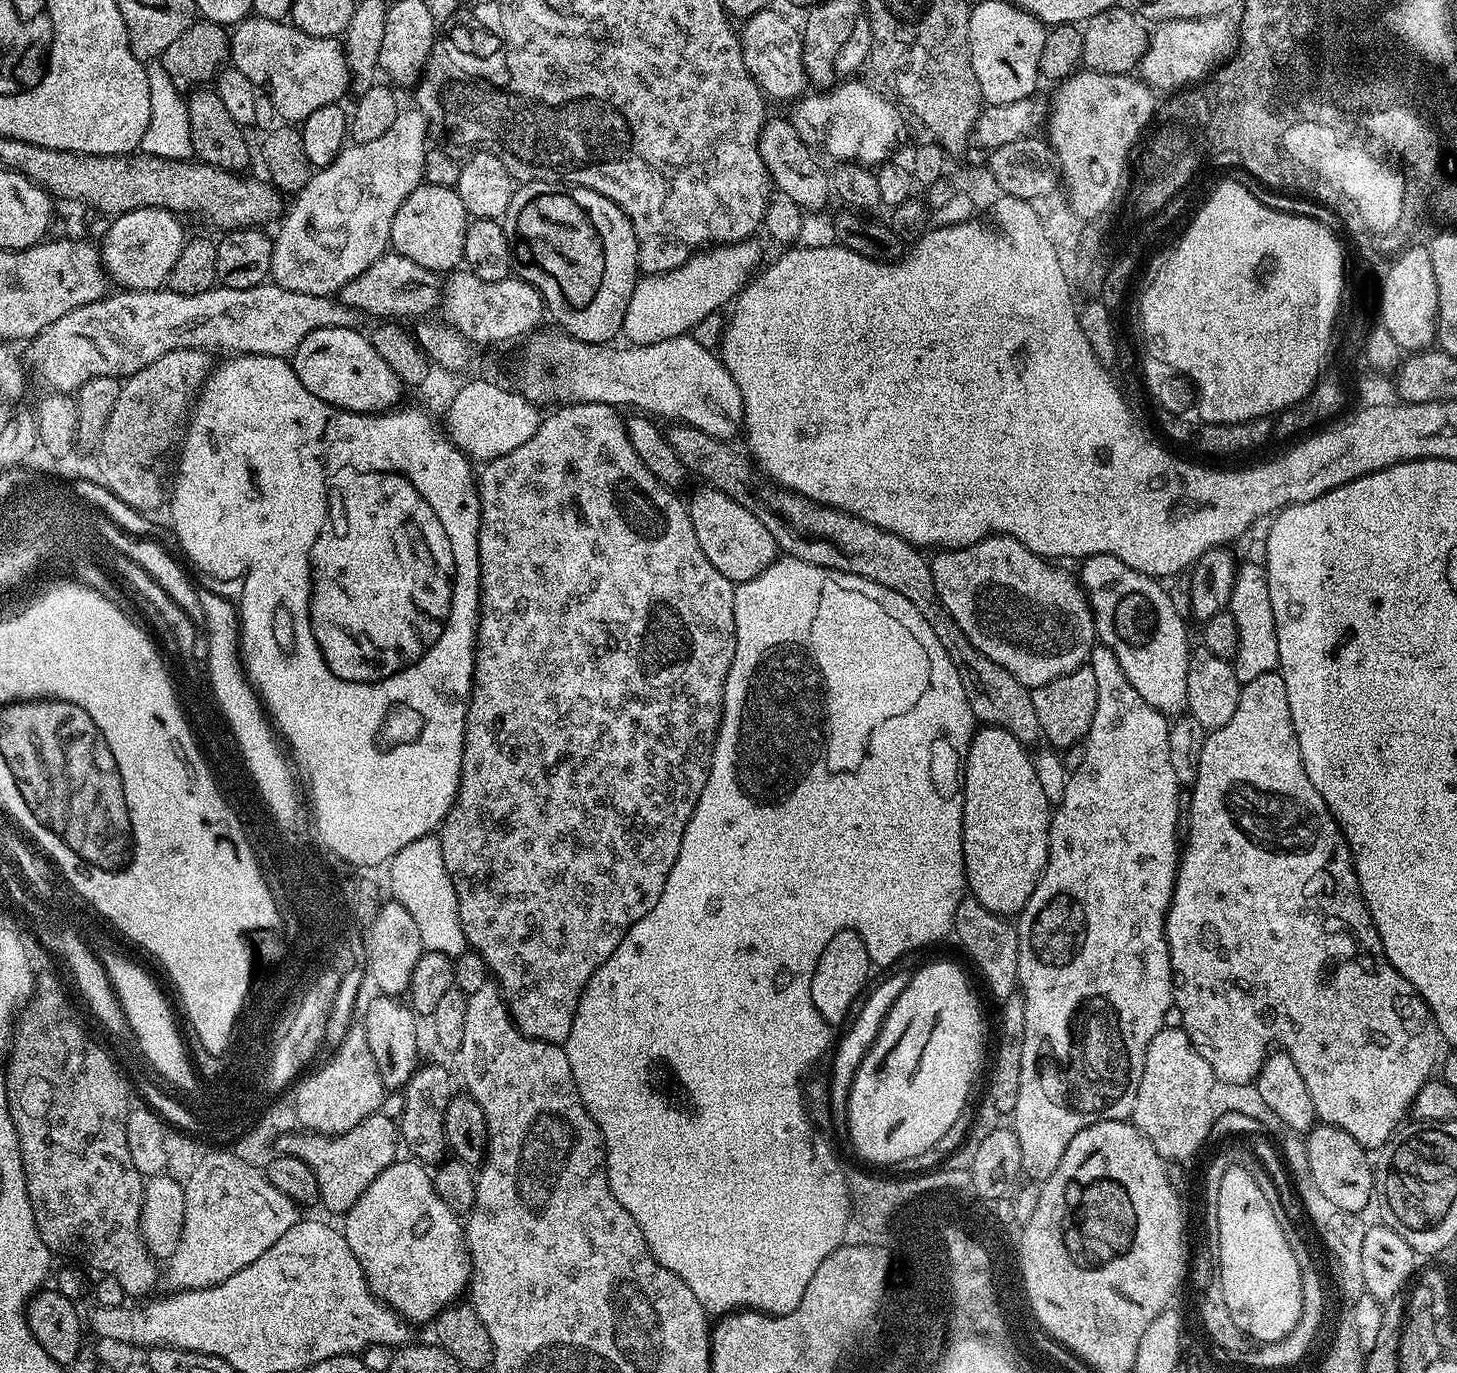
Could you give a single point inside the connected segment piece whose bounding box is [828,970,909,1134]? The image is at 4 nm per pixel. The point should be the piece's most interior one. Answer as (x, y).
(863, 1032)

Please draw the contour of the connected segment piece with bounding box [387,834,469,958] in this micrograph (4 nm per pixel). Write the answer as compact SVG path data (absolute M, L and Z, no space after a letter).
M439 835L423 836L410 842L410 846L402 846L402 850L392 856L387 868L388 884L392 887L391 899L410 910L410 918L414 918L418 925L418 934L425 949L453 958L459 958L464 948L466 952L469 942L462 930L454 882L450 882L450 874L446 874L446 862L442 862Z

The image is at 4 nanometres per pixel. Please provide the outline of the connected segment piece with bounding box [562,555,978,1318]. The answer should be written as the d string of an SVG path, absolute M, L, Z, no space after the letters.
M781 555L781 556L780 556L780 557L779 557L779 558L778 558L778 559L777 559L777 560L775 560L775 561L774 561L774 563L773 563L773 564L771 564L771 565L770 565L770 566L769 566L769 568L767 568L767 569L766 569L766 570L762 570L762 574L758 574L758 578L750 578L750 579L749 579L749 580L747 580L747 581L746 581L746 582L745 582L745 584L737 584L737 585L735 585L735 590L736 590L736 593L735 593L735 594L734 594L734 626L735 626L735 627L736 627L736 649L735 649L735 650L734 650L734 662L733 662L733 663L732 663L732 669L731 669L731 670L730 670L730 674L729 674L729 675L728 675L728 677L727 677L727 678L726 678L726 686L725 686L725 687L724 687L724 713L722 713L722 715L720 715L720 729L719 729L719 730L718 730L718 731L717 731L717 732L716 732L716 743L715 743L715 745L714 745L714 747L713 747L713 750L712 750L712 765L711 765L711 766L710 766L710 770L709 770L709 771L708 771L708 781L707 781L707 782L706 782L706 786L705 786L705 787L704 787L704 789L703 789L703 790L702 790L702 794L701 794L701 795L700 795L700 797L699 797L699 798L698 798L698 802L697 802L697 803L696 803L696 809L695 809L695 810L694 810L694 814L693 814L693 815L692 815L692 817L691 817L691 818L689 818L689 819L688 819L688 825L687 825L687 826L686 826L686 830L685 830L685 831L684 831L684 841L683 841L683 842L682 842L682 846L681 846L681 847L680 847L680 853L679 853L679 854L678 854L678 858L677 858L677 859L676 859L676 861L675 861L675 862L674 862L674 866L673 866L673 867L672 867L672 869L671 869L671 870L670 870L670 874L669 874L669 875L668 875L668 881L667 881L667 882L666 882L666 886L665 886L665 887L664 887L664 889L663 889L663 890L662 890L662 898L658 898L658 902L657 902L657 903L656 903L656 904L655 904L655 906L654 906L654 907L652 907L652 908L651 908L651 910L649 910L649 912L647 912L647 914L646 914L646 915L644 915L644 917L642 917L642 919L640 919L640 920L639 920L639 921L638 921L638 922L634 922L634 926L630 926L630 930L629 930L629 931L628 931L628 932L627 932L627 933L626 933L626 934L625 934L625 935L624 935L624 937L623 937L623 938L622 938L622 942L621 942L621 943L620 943L620 944L619 944L619 945L618 945L618 946L617 946L617 947L616 947L616 949L615 949L615 950L614 950L614 954L610 954L610 958L606 958L606 962L602 962L602 966L598 966L598 970L597 970L597 971L596 971L596 972L595 972L595 974L593 974L593 975L592 975L592 977L590 977L590 978L589 978L589 980L588 980L588 985L586 985L586 986L585 986L585 988L584 988L584 992L583 992L583 994L582 994L582 995L581 995L581 996L580 996L580 1001L579 1001L579 1002L578 1002L578 1006L577 1006L577 1007L576 1007L576 1013L575 1013L575 1014L574 1014L574 1018L573 1018L573 1019L572 1019L572 1029L571 1029L571 1030L570 1030L570 1034L569 1034L569 1035L568 1035L568 1039L567 1039L567 1040L565 1040L565 1041L564 1041L564 1043L563 1043L563 1045L562 1045L562 1047L563 1047L563 1050L564 1050L564 1053L565 1053L565 1054L566 1054L566 1058L567 1058L567 1059L568 1059L568 1061L569 1061L569 1062L570 1062L570 1074L571 1074L571 1075L572 1075L572 1077L573 1077L573 1078L574 1078L574 1086L575 1086L575 1087L576 1087L576 1092L577 1092L577 1094L579 1094L579 1095L580 1095L580 1100L581 1100L581 1101L582 1101L582 1103L584 1103L584 1105L585 1105L585 1106L586 1106L586 1110L587 1110L587 1111L588 1111L588 1113L589 1113L589 1114L590 1114L590 1118L594 1118L594 1122L595 1122L595 1123L596 1123L596 1124L597 1124L597 1126L598 1126L598 1127L599 1127L599 1128L600 1128L600 1133L601 1133L601 1134L602 1134L602 1138L603 1138L603 1139L604 1139L604 1155L605 1155L605 1156L607 1156L607 1158L608 1158L608 1185L609 1185L609 1186L610 1186L610 1190L611 1190L611 1191L612 1191L612 1193L613 1193L613 1194L614 1194L614 1198L618 1198L618 1202L622 1202L622 1206L623 1206L623 1207L624 1207L624 1209L626 1209L626 1210L627 1210L627 1212L628 1212L628 1213L629 1213L629 1214L630 1214L630 1218L634 1218L634 1222L638 1222L638 1230L642 1230L642 1234L643 1234L643 1235L644 1235L644 1237L645 1237L645 1238L646 1238L646 1242L647 1242L647 1243L648 1243L648 1248L649 1248L649 1250L651 1250L651 1251L652 1251L652 1257L654 1257L654 1258L655 1258L655 1260L657 1260L657 1262L658 1262L658 1263L660 1263L660 1264L661 1264L661 1265L662 1265L662 1266L666 1266L666 1270L670 1270L670 1271L671 1271L671 1272L672 1272L672 1273L673 1273L673 1274L675 1274L675 1276L677 1276L677 1277L678 1277L678 1278L682 1278L682 1282L686 1282L686 1286L690 1286L690 1290L694 1290L694 1298L698 1298L698 1302L702 1302L702 1306L703 1306L703 1307L704 1307L704 1310L705 1310L705 1312L707 1312L707 1313L709 1313L709 1314L711 1314L711 1315L712 1315L712 1316L713 1316L713 1317L716 1317L716 1318L720 1318L720 1317L723 1317L723 1316L724 1316L724 1315L725 1315L725 1314L732 1314L732 1313L735 1313L735 1312L736 1312L736 1311L737 1311L737 1310L751 1310L751 1311L753 1311L753 1312L765 1312L765 1314L767 1314L767 1316L779 1316L779 1315L780 1315L780 1314L781 1314L781 1313L787 1313L787 1310L789 1310L789 1309L790 1309L790 1308L792 1308L792 1306L793 1306L793 1305L799 1305L799 1304L798 1304L798 1301L799 1301L799 1299L800 1299L800 1294L801 1294L801 1292L802 1292L802 1291L803 1291L803 1290L804 1290L804 1285L805 1285L805 1284L807 1284L807 1283L808 1283L808 1277L809 1277L809 1276L811 1276L811 1274L812 1274L812 1271L813 1271L813 1269L814 1269L814 1268L816 1268L816 1264L818 1264L818 1263L820 1263L820 1260L823 1260L823 1256L824 1256L824 1253L825 1253L825 1252L828 1252L828 1249L830 1249L830 1248L834 1248L834 1245L836 1245L836 1240L839 1240L839 1238L840 1238L840 1233L842 1233L842 1232L843 1232L843 1231L844 1231L844 1229L845 1229L845 1221L846 1221L846 1216L847 1216L847 1215L848 1215L848 1214L849 1214L849 1198L848 1198L848 1191L847 1191L847 1190L846 1190L846 1185L845 1185L845 1180L841 1180L841 1177L840 1177L840 1171L837 1171L837 1167L836 1167L836 1163L833 1163L833 1157L834 1157L834 1155L835 1155L835 1154L836 1154L836 1152L834 1152L834 1153L832 1153L832 1154L829 1154L829 1153L828 1153L828 1150L827 1150L827 1149L826 1149L826 1147L825 1147L825 1146L824 1146L824 1144L822 1144L822 1143L821 1143L821 1141L820 1141L820 1140L819 1140L819 1139L817 1139L817 1134L813 1134L813 1133L812 1133L812 1131L811 1131L811 1129L810 1129L810 1128L808 1128L808 1123L806 1123L806 1121L805 1121L805 1119L804 1119L804 1112L803 1112L803 1111L801 1111L801 1101L800 1101L800 1091L798 1091L798 1087L797 1087L797 1077L801 1077L801 1075L803 1075L803 1074L809 1074L809 1073L811 1073L811 1072L812 1072L812 1071L813 1071L813 1069L812 1069L812 1067L814 1067L814 1066L815 1066L815 1064L816 1064L816 1060L820 1060L820 1059L822 1059L822 1058L823 1058L823 1056L824 1056L824 1051L826 1051L826 1050L827 1050L827 1048L828 1048L828 1047L829 1047L829 1048L828 1048L828 1051L829 1051L829 1049L831 1049L831 1048L832 1048L832 1047L833 1047L833 1044L834 1044L834 1036L833 1036L833 1040L832 1040L832 1032L834 1032L834 1030L833 1030L833 1027L832 1027L832 1026L831 1026L831 1025L828 1025L828 1023L827 1023L827 1022L826 1022L826 1021L825 1021L825 1020L824 1020L824 1019L822 1019L822 1018L821 1018L821 1016L820 1016L820 1014L819 1014L819 1012L818 1012L818 1010L817 1010L817 1009L816 1009L816 1007L815 1007L815 1006L814 1006L814 1002L813 1002L813 1001L812 1001L812 999L811 999L811 998L810 998L810 982L811 982L811 981L812 981L812 975L813 975L813 974L814 974L814 970L815 970L815 969L816 969L816 963L817 963L817 962L818 962L818 958L819 958L819 957L820 957L820 955L821 955L821 954L822 954L822 950L826 950L826 942L830 942L830 938L834 938L834 934L838 934L838 933L839 933L839 932L843 932L843 931L845 931L845 930L847 930L847 931L850 931L850 932L856 932L856 933L857 933L857 934L859 934L859 936L862 936L862 937L865 937L865 938L866 938L866 943L867 943L867 945L868 945L868 959L869 959L869 961L871 961L871 963L872 963L872 964L873 964L873 965L875 965L875 967L876 967L876 964L877 964L877 966L878 966L878 967L880 967L880 968L884 968L884 969L883 969L883 970L888 970L888 969L891 969L891 968L892 968L892 967L893 967L893 965L895 965L895 964L892 964L892 963L894 963L894 962L895 962L895 960L900 960L900 959L902 959L902 958L903 958L903 956L904 956L904 955L906 955L906 954L907 954L907 952L912 952L912 951L914 951L914 950L915 950L915 948L924 948L924 947L926 947L926 946L927 946L927 944L932 944L932 943L934 943L934 942L935 942L935 940L940 940L940 939L942 939L942 938L943 938L943 936L944 936L944 935L946 935L946 934L947 934L947 932L948 932L948 935L949 935L949 933L951 933L951 932L952 932L952 931L953 931L953 928L954 928L954 914L955 914L955 913L956 913L956 911L957 911L957 910L958 910L958 902L959 902L959 901L960 901L960 900L963 900L963 899L964 899L964 897L965 897L965 895L966 895L966 881L965 881L965 878L964 878L964 785L963 785L963 783L962 783L962 769L963 769L963 767L964 767L964 759L966 759L966 757L967 757L967 756L968 756L968 747L969 747L969 746L970 746L970 742L971 742L971 741L972 741L972 734L973 734L973 732L975 732L975 731L976 731L976 729L977 729L977 727L978 727L978 721L977 721L977 720L976 720L976 718L975 718L975 715L974 715L974 714L973 714L973 713L972 713L972 712L971 712L971 708L970 708L970 704L969 704L969 702L967 702L967 698L966 698L966 690L964 690L964 689L963 689L963 680L962 680L962 678L960 678L960 677L959 677L959 674L958 674L958 670L957 670L957 669L956 669L956 668L955 668L955 664L954 664L954 662L950 662L950 656L949 656L949 655L948 655L948 654L947 654L947 652L946 652L946 650L944 650L944 649L943 649L943 646L942 646L942 643L940 643L940 642L938 642L938 637L937 637L937 635L935 635L935 634L934 634L934 630L930 630L930 622L926 622L926 618L925 618L925 617L924 617L924 616L923 616L923 614L922 614L922 613L920 613L920 611L919 611L919 610L918 610L918 606L914 606L914 602L910 602L910 598L902 598L902 594L898 594L898 593L897 593L897 592L895 592L895 591L894 591L894 590L890 590L890 589L889 589L889 588L887 588L887 587L886 587L886 586L882 586L882 585L881 585L881 584L879 584L879 583L878 583L878 582L874 582L874 581L873 581L873 580L867 580L867 579L866 579L866 578L862 578L862 577L861 577L861 576L859 576L859 575L858 575L858 574L846 574L846 573L845 573L845 572L839 572L839 571L838 571L838 570L830 570L830 569L829 569L829 568L823 568L823 567L822 567L822 566L814 566L814 565L813 565L813 564L811 564L811 563L810 563L810 562L802 562L802 561L801 561L801 560L799 560L799 559L798 559L798 558L794 558L794 557L793 557L793 556L786 556L786 555Z

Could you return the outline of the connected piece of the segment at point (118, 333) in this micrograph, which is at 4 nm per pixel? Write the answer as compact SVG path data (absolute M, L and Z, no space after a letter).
M265 282L247 288L234 290L217 286L202 294L178 294L171 290L127 291L116 290L98 302L78 306L70 314L62 314L46 331L40 333L27 345L27 363L32 363L36 376L45 384L45 389L65 394L75 393L86 382L103 376L127 378L138 374L150 362L158 362L162 354L170 354L179 348L221 348L224 354L251 354L253 356L291 357L296 347L314 330L323 328L361 327L361 313L346 306L339 298L298 294L286 290L275 282Z

